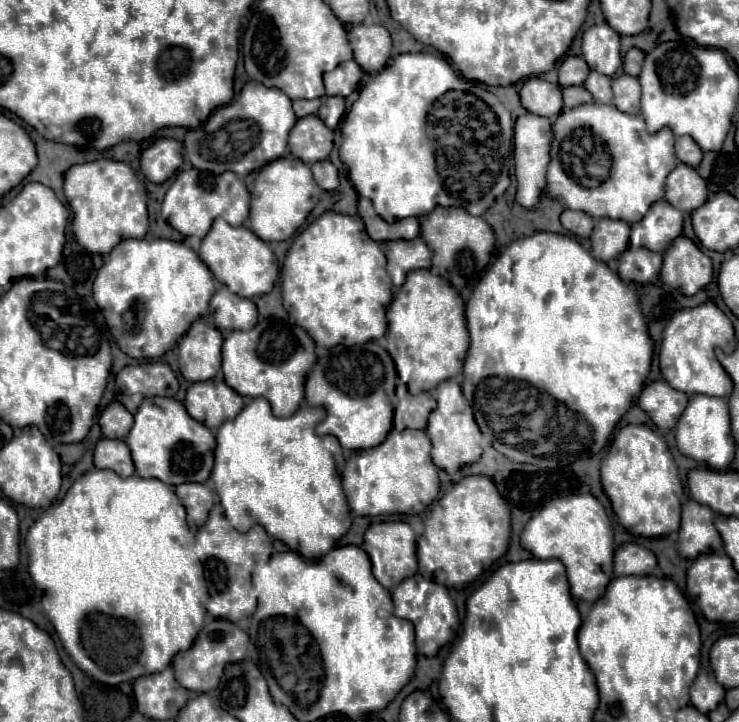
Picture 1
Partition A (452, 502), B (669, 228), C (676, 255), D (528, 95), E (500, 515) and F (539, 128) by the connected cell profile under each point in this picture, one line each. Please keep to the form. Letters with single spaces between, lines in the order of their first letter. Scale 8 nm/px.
A E
B
C
D
F

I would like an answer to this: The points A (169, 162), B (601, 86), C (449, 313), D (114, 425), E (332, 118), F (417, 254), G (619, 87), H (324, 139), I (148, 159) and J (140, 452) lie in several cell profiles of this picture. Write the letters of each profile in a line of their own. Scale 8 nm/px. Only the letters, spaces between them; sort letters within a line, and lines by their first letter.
A I
B
C
D
E
F
G
H
J

